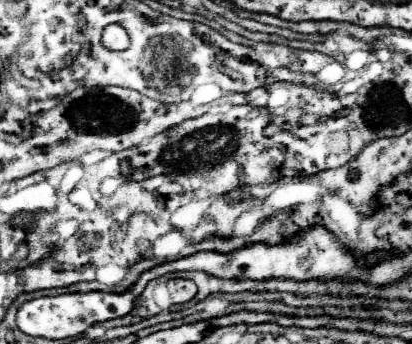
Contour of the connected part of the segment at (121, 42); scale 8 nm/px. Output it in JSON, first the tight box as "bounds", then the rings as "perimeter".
{"bounds":[101,25,129,51],"perimeter":[[[109,25],[105,27],[103,31],[103,37],[101,37],[101,45],[105,49],[111,49],[111,51],[123,51],[129,47],[129,37],[125,33],[123,27],[119,25]]]}

